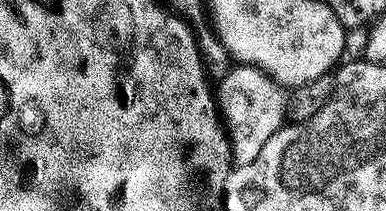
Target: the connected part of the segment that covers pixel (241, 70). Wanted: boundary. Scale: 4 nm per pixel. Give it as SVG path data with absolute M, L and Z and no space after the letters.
M249 64L232 66L232 69L221 78L220 85L215 85L214 101L223 130L227 133L228 145L232 148L232 163L235 166L246 166L250 162L254 162L254 158L258 158L262 146L266 146L268 139L286 123L288 98L285 89L276 84L262 70L251 68Z

